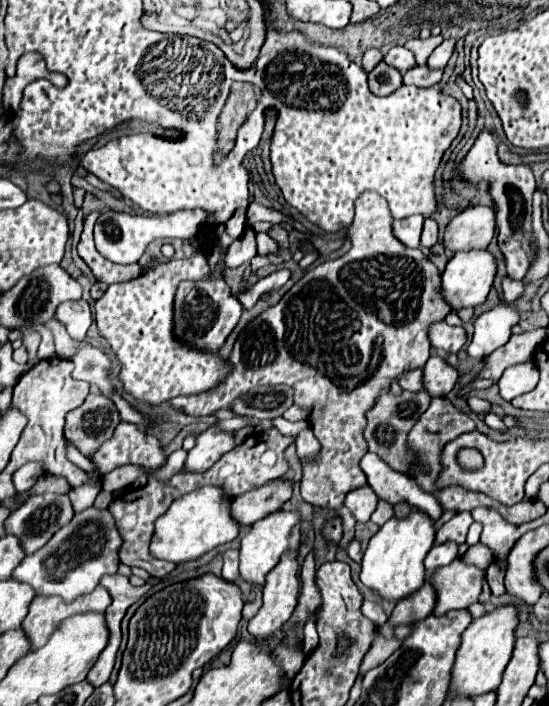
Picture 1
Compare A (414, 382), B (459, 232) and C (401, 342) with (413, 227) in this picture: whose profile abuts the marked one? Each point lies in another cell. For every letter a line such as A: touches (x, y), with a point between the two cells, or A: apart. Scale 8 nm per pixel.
A: apart
B: apart
C: touches (399, 239)

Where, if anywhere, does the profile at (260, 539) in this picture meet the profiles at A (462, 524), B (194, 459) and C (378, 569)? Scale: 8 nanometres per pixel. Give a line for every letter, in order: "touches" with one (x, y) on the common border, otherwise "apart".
A: apart
B: apart
C: apart

